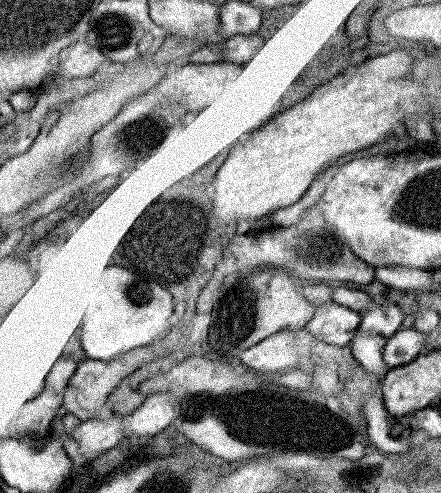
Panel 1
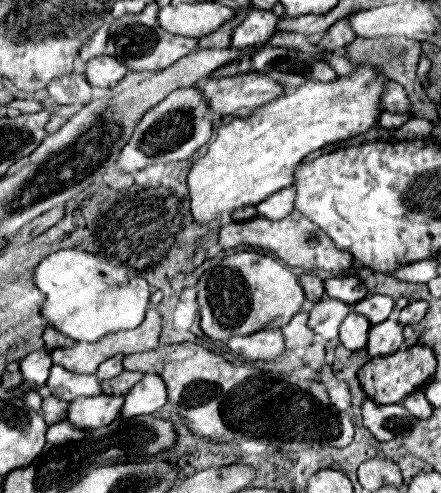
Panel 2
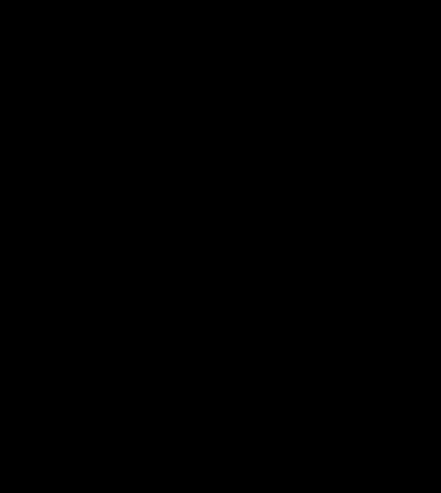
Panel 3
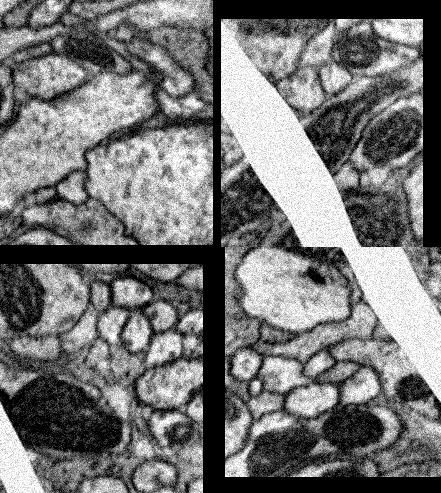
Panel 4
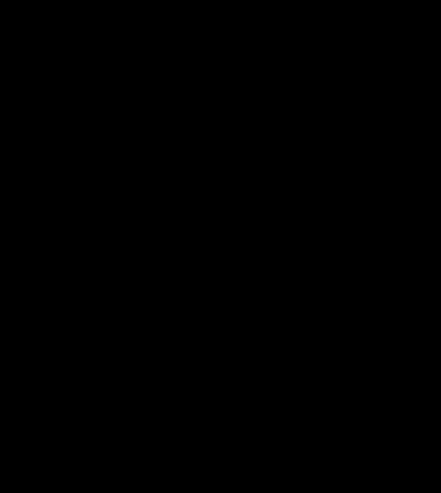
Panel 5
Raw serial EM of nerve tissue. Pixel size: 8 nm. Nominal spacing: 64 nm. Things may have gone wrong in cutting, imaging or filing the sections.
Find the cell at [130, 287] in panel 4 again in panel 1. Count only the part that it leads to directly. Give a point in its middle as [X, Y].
[357, 300]

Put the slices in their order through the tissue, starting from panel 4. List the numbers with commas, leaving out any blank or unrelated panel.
4, 2, 1

